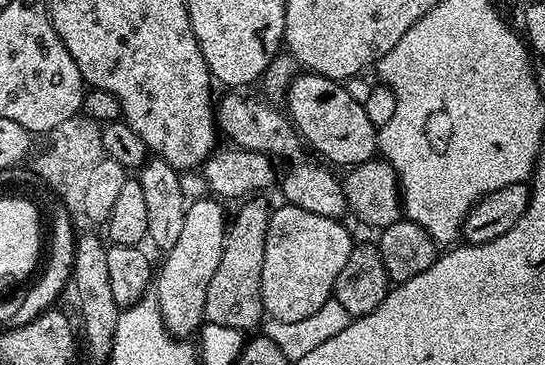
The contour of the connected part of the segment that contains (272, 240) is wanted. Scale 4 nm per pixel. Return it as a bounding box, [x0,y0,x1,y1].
[261,204,354,321]

